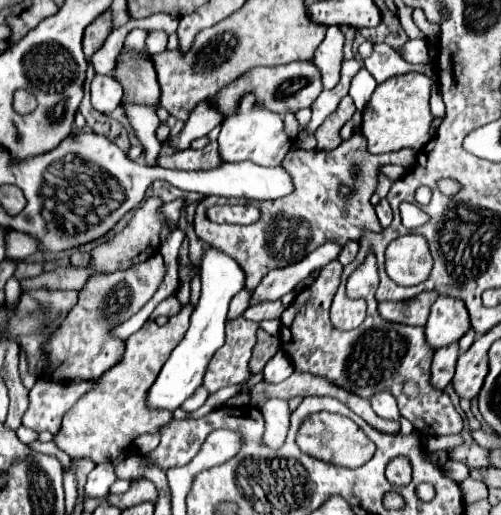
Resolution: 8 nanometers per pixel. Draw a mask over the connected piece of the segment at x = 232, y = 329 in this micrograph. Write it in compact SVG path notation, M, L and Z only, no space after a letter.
M242 316L226 320L226 342L212 356L204 374L204 388L210 394L224 386L242 384L248 380L248 360L256 344L256 330L258 324Z

